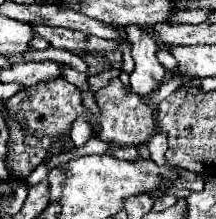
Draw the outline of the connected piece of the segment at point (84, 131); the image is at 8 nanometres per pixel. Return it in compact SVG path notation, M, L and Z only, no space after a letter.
M79 116L71 128L71 139L75 147L83 146L92 137L92 128L85 116Z

